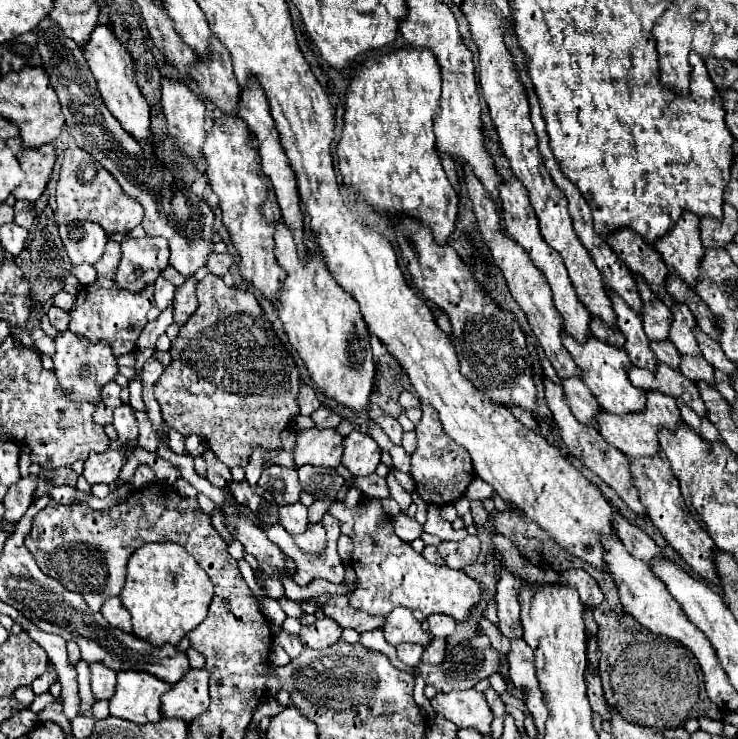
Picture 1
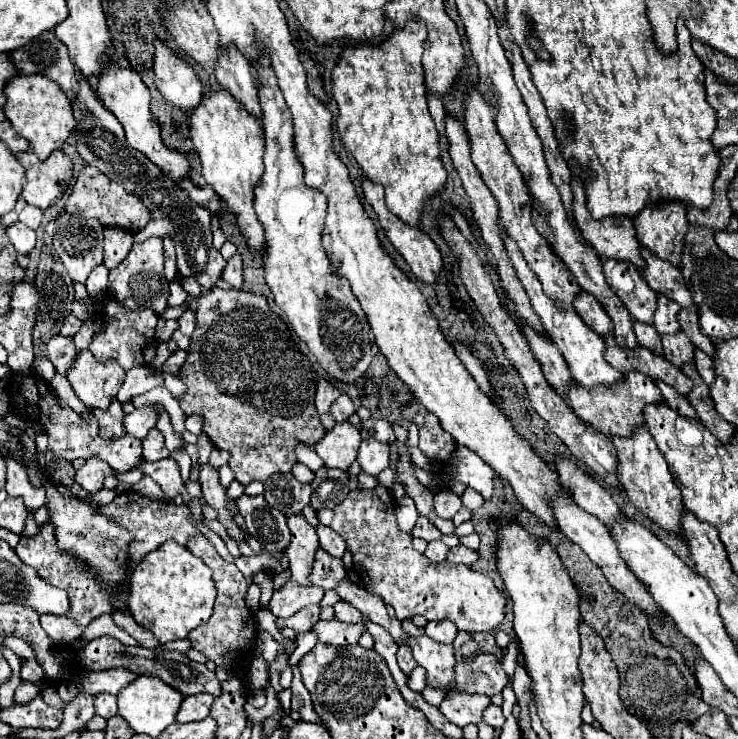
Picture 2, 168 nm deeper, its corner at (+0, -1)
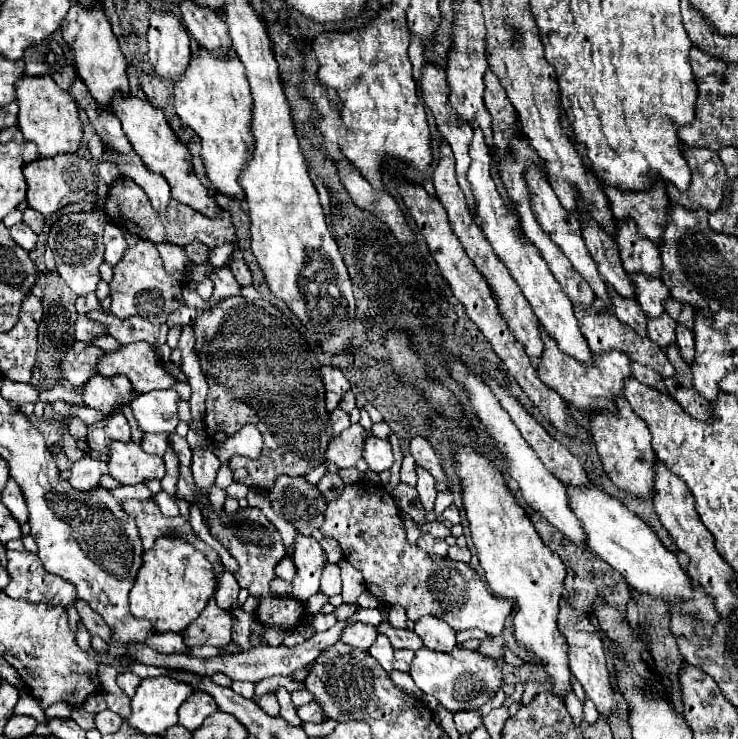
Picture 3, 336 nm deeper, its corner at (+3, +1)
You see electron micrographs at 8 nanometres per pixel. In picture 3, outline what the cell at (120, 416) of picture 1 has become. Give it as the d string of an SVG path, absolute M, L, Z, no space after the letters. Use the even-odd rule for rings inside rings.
M175 388L153 390L137 396L137 400L131 402L131 408L139 422L139 428L143 432L163 432L163 434L175 432L175 426L179 424L177 416L179 400L181 398Z

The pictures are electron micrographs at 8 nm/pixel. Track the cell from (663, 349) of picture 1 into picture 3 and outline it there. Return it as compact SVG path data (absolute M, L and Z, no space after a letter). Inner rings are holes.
M607 284L607 290L609 290L609 298L611 298L611 304L613 304L613 312L615 316L629 324L639 336L647 336L647 318L645 314L641 312L641 306L635 302L635 300L629 300L629 298L623 298L623 296L617 296L617 292L611 290L611 286Z

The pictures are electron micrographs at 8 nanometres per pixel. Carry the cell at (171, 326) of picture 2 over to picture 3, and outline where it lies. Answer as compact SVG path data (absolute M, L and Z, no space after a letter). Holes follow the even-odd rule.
M179 306L173 314L169 314L169 320L167 320L167 326L193 326L193 320L197 318L199 310L197 308L189 308L189 306Z

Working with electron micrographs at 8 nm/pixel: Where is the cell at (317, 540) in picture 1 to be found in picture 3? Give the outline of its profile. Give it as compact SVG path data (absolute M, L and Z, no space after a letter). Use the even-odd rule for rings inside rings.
M337 564L325 566L323 578L321 578L321 592L327 596L341 594L341 578L339 578L339 566Z

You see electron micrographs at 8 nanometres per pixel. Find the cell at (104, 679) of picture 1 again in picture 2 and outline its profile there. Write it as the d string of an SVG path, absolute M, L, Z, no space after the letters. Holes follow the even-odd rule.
M96 694L94 706L96 706L96 714L100 714L102 718L108 720L116 714L116 696L114 694Z

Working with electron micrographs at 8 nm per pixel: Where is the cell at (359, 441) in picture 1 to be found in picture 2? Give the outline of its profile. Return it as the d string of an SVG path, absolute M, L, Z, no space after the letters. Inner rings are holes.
M370 436L370 438L362 440L356 460L362 466L362 472L378 476L384 468L388 468L388 456L390 456L388 444L382 444Z

